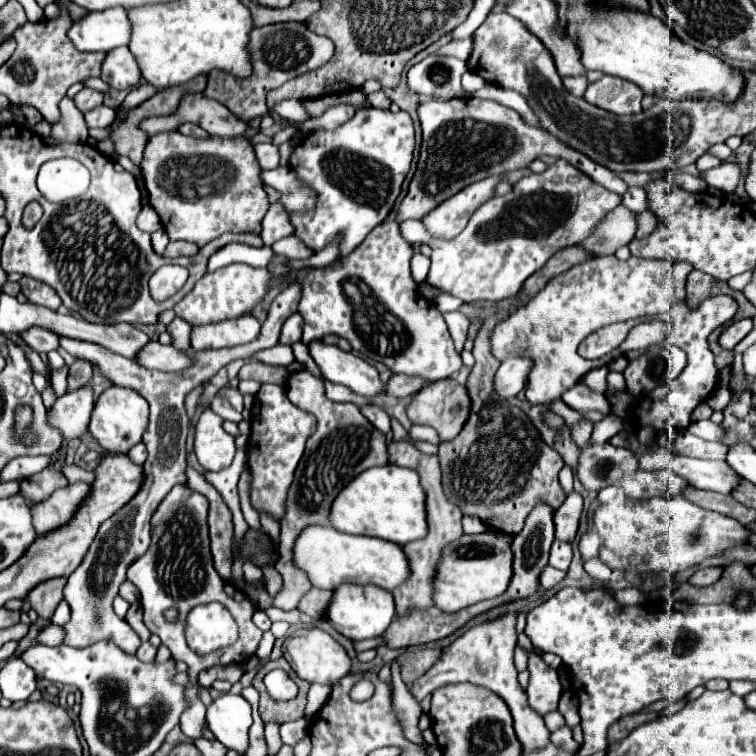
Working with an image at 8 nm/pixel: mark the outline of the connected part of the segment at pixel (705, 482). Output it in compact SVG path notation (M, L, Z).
M687 456L675 458L675 474L685 478L695 488L715 490L721 494L731 494L739 480L739 476L735 476L735 472L725 462L699 460Z

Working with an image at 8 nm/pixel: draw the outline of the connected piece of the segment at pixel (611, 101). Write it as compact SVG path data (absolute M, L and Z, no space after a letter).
M603 76L597 82L591 82L585 100L593 106L599 106L603 110L615 112L615 114L635 114L641 110L643 90L629 80L615 78L615 76Z

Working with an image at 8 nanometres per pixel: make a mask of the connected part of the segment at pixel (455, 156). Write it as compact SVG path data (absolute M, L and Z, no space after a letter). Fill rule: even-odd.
M469 98L469 100L427 100L419 104L417 108L421 130L423 130L423 144L419 152L417 172L409 184L409 192L399 204L395 222L401 224L405 220L423 220L427 212L437 208L443 200L449 200L453 194L461 192L465 186L479 182L493 174L505 174L517 168L529 166L531 160L539 158L541 154L547 156L559 156L569 160L573 166L577 166L581 172L591 176L597 184L605 186L607 190L615 194L625 194L627 184L617 178L609 168L603 168L601 164L595 164L593 160L587 160L581 152L575 152L573 148L559 142L555 136L541 128L527 126L521 116L501 106L495 100L483 100L483 98Z

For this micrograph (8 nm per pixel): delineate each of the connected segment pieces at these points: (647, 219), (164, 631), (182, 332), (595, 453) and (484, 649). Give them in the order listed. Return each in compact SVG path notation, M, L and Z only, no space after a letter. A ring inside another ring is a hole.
M651 210L641 212L639 218L641 218L641 220L639 220L639 230L637 230L637 240L643 240L643 238L651 236L651 234L657 230L659 218L657 218L657 214L653 214Z
M177 484L167 494L167 498L159 504L157 512L151 518L149 550L141 558L137 558L127 570L127 580L131 580L141 592L145 626L151 630L151 634L157 634L161 638L161 642L171 650L175 660L181 660L189 666L191 684L187 686L187 696L193 700L193 706L187 708L187 714L181 716L181 724L179 724L183 734L189 740L201 738L205 732L205 704L201 704L197 698L197 674L213 666L245 664L251 656L255 656L263 636L263 632L251 622L255 606L249 602L245 592L225 582L213 568L213 560L209 552L209 536L207 536L207 508L209 508L209 502L203 494ZM207 602L219 602L233 614L235 622L239 624L239 640L231 648L223 648L213 654L199 656L185 642L183 622L187 612L193 606L207 604ZM169 608L179 610L179 616L173 622L165 618L165 612Z
M175 316L173 322L167 326L167 332L173 336L173 346L177 346L179 350L189 346L189 334L191 334L191 324L187 324L183 318Z
M583 420L571 430L573 442L581 448L577 476L587 490L599 492L605 486L615 484L623 474L639 468L639 458L627 448L615 448L609 442L589 444L593 424Z
M507 614L493 622L473 626L461 638L457 638L449 648L445 648L441 652L441 658L437 660L437 664L433 664L419 680L413 682L413 696L421 702L427 694L435 692L435 688L439 688L443 684L461 684L461 682L471 682L475 686L487 688L507 702L507 706L513 714L513 720L515 720L515 734L519 738L519 742L523 744L523 754L527 754L529 750L535 750L535 748L543 748L543 744L547 744L551 732L545 728L545 722L539 716L539 712L533 712L533 708L527 704L527 694L519 686L517 668L513 662L515 644L517 644L515 614Z

